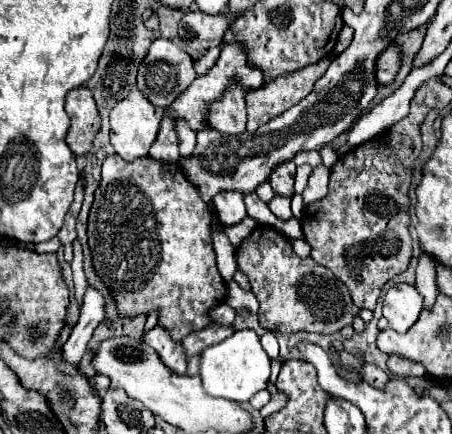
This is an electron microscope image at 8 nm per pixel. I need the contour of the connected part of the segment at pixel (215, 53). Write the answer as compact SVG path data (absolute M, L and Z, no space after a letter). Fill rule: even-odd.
M223 44L210 48L205 55L194 63L197 76L203 76L213 66L223 48Z

